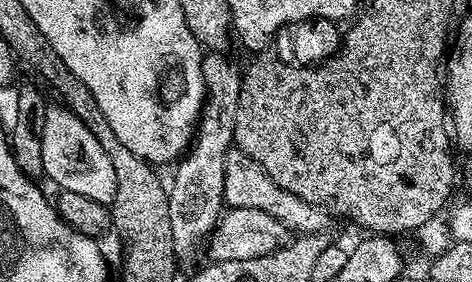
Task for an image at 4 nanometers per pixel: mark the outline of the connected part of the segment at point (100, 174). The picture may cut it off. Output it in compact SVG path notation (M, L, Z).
M63 105L49 106L45 113L45 124L42 128L42 165L43 174L52 178L60 191L83 193L93 201L109 205L114 201L118 186L110 157L84 122Z

